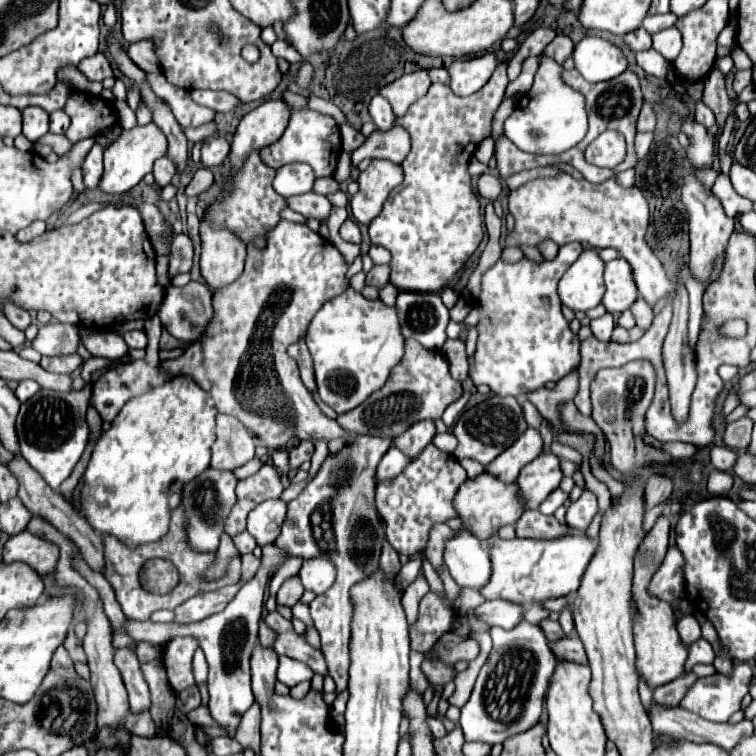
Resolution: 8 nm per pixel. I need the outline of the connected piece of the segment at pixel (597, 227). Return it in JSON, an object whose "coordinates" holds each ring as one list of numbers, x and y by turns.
{"coordinates":[[563,173,553,179,533,179,523,187,511,191,509,211,515,217,515,227,509,235,509,247,531,245,539,247,543,241,553,241,559,247,571,241,589,243,595,249,615,247,623,259,629,261,641,297,653,307,663,295,675,291,675,281,665,275,663,265,645,243,649,223,649,209,643,193,637,187,621,187,611,177,599,185,585,179,577,181]]}

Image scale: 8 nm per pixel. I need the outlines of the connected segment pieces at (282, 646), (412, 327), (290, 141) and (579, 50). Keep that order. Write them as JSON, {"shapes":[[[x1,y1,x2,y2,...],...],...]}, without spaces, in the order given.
{"shapes":[[[273,611,273,613,267,613,265,621,271,629,277,631,277,641,273,643,273,649,277,651,277,655,287,655,287,657,293,657,297,661,303,661,315,673,327,677,329,671,327,671,327,663,325,663,323,653,319,649,313,649,303,637,299,637,293,631,293,625,289,619,285,619,277,611]],[[401,291,397,295,397,311,401,319,401,331,405,337,415,337,425,349,441,349,447,339,445,329,449,323,449,309,443,305,437,293,413,293]],[[303,109,303,111,293,111,291,121,285,129,285,133,275,141,275,145,267,145,261,149,261,157,265,165,271,165,273,169,279,169,287,163,307,163,313,167,317,177,329,177,333,175,337,167,341,151,341,133,339,125,331,115,323,115,313,109]],[[589,35,575,45,575,69,591,83,609,81,627,69,623,51,607,39]]]}

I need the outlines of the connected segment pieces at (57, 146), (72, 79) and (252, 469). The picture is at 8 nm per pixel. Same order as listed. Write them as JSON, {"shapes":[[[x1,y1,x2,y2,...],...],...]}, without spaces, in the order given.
{"shapes":[[[53,133,43,135,43,137,41,137,39,141,35,141,33,145,35,145,35,147,37,147,37,145,49,145,49,147,53,147,53,151,59,153,59,155,63,155,63,153,67,153,67,151,71,149,71,143,67,141,65,135,53,135]],[[67,65,63,69,57,71,57,79,65,79,71,87,79,89,79,91,87,91,87,93,93,93,93,95,99,95,101,89,103,89,103,83,97,83,97,81,89,81,77,67,73,65]],[[255,457,255,459,251,459,249,463,245,463,245,465,237,467,237,469,235,469,235,475,237,475,239,479,247,479,247,477,255,475,255,473,257,473,261,467,263,467,263,461]]]}

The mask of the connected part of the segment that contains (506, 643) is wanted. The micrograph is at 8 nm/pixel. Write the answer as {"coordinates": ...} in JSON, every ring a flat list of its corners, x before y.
{"coordinates":[[521,621,511,631,491,627,489,635,493,639,493,649,487,663,479,671,471,699,461,709,459,725,465,741,497,745,509,737,529,731,539,723,545,691,557,659,551,653,545,633,539,625]]}

